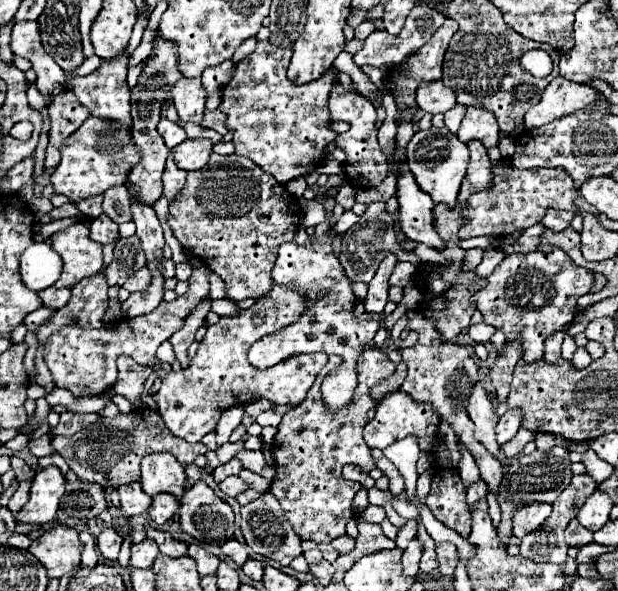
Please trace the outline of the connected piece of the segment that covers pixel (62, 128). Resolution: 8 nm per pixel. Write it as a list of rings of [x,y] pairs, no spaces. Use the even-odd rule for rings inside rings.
[[[63,89],[57,93],[47,105],[51,129],[49,129],[49,147],[45,157],[45,167],[53,169],[59,165],[59,145],[65,137],[77,131],[83,121],[89,117],[89,111],[79,103],[71,89]]]

